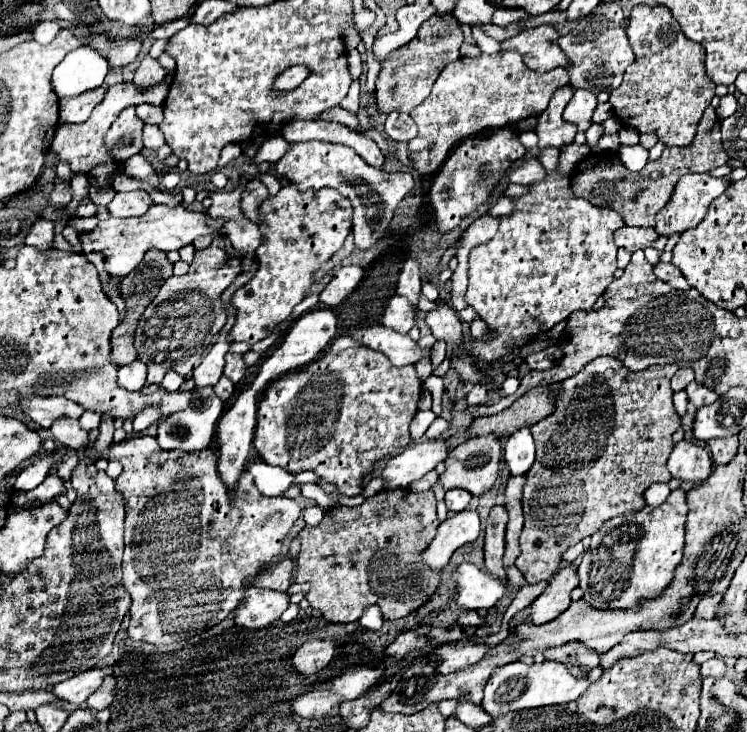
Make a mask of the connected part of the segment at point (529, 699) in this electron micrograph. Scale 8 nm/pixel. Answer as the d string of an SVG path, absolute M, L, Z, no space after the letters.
M511 662L505 666L499 666L491 678L485 684L485 696L483 696L483 710L491 716L507 714L515 710L527 710L527 708L539 708L539 706L551 706L551 704L567 704L573 700L579 700L583 692L589 688L589 674L573 676L567 664L563 662L535 662L531 666L523 662Z

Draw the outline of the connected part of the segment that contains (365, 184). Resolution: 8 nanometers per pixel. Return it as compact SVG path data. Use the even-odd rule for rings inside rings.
M297 142L291 144L287 154L273 164L273 168L285 176L289 182L297 184L301 190L309 188L323 188L327 184L329 188L335 188L339 194L347 196L353 204L353 234L355 234L355 246L361 250L369 250L379 238L387 234L391 216L399 202L407 196L407 192L413 188L415 180L409 172L385 172L381 168L375 168L367 164L353 148L343 144L331 144L331 142Z

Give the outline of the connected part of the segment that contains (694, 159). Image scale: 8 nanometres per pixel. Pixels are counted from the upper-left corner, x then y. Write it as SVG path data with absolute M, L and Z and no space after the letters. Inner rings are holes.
M709 106L703 112L703 118L699 122L697 134L693 138L693 142L689 146L683 148L665 148L665 152L661 154L659 160L655 162L647 162L647 166L639 172L639 174L631 174L617 156L609 156L609 152L605 154L595 154L593 158L587 156L573 174L571 186L577 198L585 198L595 206L607 206L617 210L625 224L631 226L653 226L655 222L655 214L669 202L673 188L677 184L677 180L683 174L689 172L707 172L715 166L723 166L727 162L727 154L723 150L723 140L721 140L721 124L719 118L715 114L715 108Z

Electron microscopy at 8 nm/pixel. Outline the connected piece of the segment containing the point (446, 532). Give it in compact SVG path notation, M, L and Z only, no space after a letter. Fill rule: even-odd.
M475 510L457 512L453 518L439 524L435 538L421 552L421 562L429 566L429 570L441 570L457 548L475 542L479 530L479 514Z

